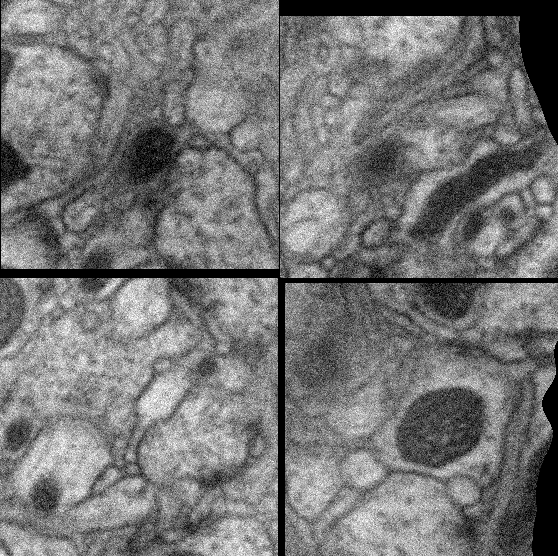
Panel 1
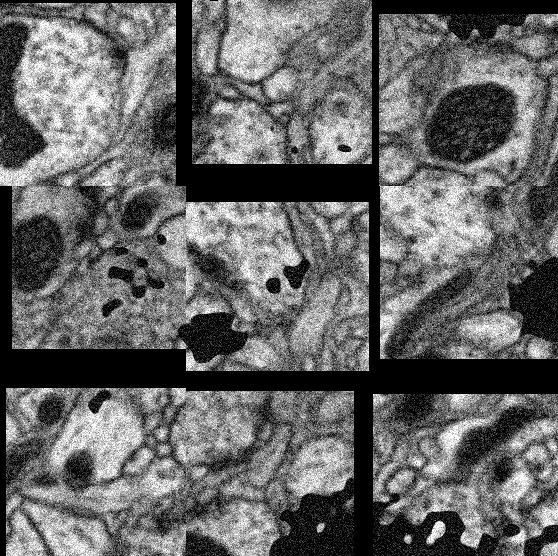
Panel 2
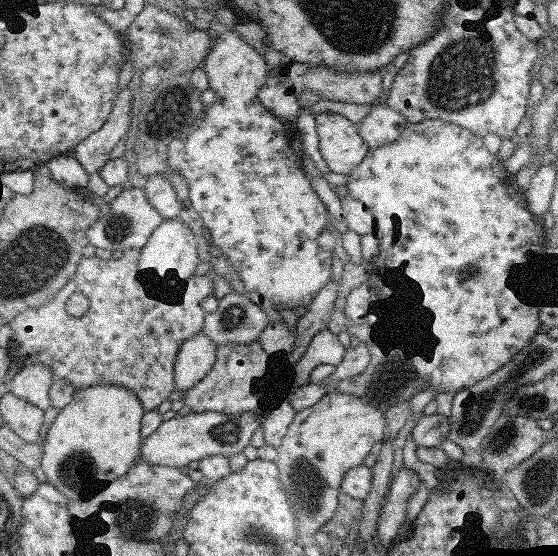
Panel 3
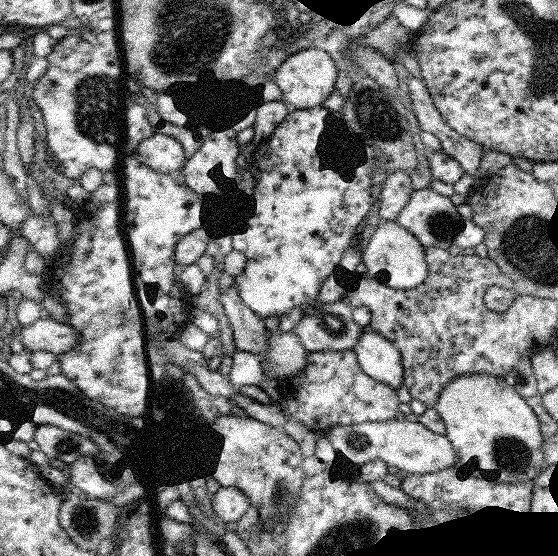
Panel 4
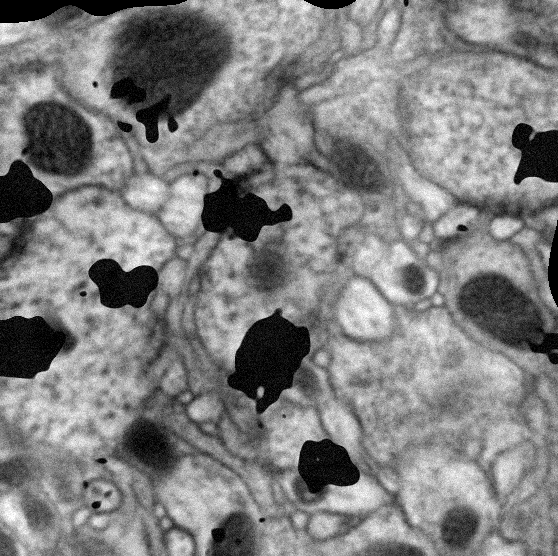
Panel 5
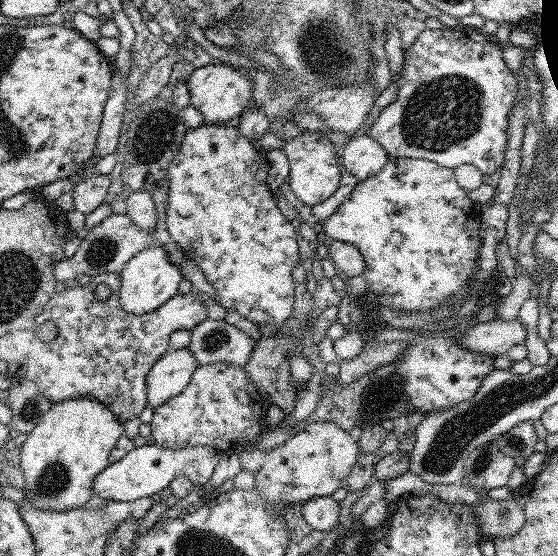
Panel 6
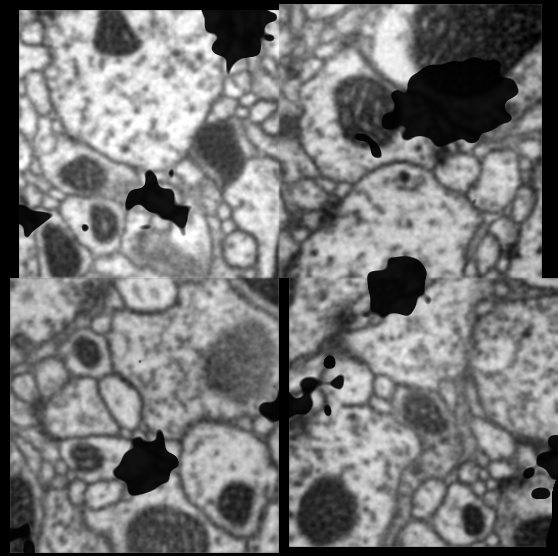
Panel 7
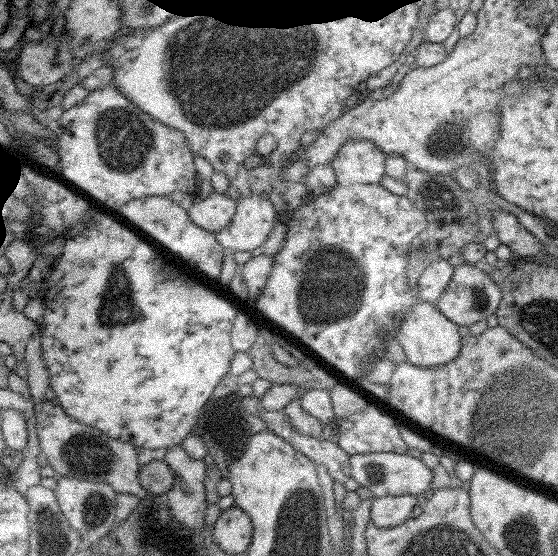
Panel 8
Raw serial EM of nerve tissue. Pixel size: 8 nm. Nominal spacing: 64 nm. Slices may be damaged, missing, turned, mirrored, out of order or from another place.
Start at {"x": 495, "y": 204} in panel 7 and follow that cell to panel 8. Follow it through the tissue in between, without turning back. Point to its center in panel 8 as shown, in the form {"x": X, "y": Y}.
{"x": 253, "y": 218}

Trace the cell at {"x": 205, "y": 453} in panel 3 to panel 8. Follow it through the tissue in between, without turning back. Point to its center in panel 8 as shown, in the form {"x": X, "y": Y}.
{"x": 385, "y": 474}

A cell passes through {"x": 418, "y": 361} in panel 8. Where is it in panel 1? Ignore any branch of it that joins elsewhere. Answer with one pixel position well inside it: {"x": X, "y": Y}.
{"x": 145, "y": 303}

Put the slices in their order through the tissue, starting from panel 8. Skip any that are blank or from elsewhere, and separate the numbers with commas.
8, 7, 5, 3, 4, 6, 1, 2

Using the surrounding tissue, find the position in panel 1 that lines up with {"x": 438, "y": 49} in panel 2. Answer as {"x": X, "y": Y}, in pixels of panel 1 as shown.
{"x": 410, "y": 353}

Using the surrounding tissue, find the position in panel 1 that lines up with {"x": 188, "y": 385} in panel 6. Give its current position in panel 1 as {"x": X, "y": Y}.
{"x": 175, "y": 415}

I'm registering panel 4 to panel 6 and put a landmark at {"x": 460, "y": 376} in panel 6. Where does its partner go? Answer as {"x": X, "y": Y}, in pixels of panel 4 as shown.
{"x": 103, "y": 375}

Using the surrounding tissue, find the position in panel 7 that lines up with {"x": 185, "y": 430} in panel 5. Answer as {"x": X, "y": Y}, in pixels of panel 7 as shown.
{"x": 249, "y": 132}

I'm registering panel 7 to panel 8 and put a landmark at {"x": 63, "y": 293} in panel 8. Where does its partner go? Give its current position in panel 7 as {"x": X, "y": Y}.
{"x": 58, "y": 21}

